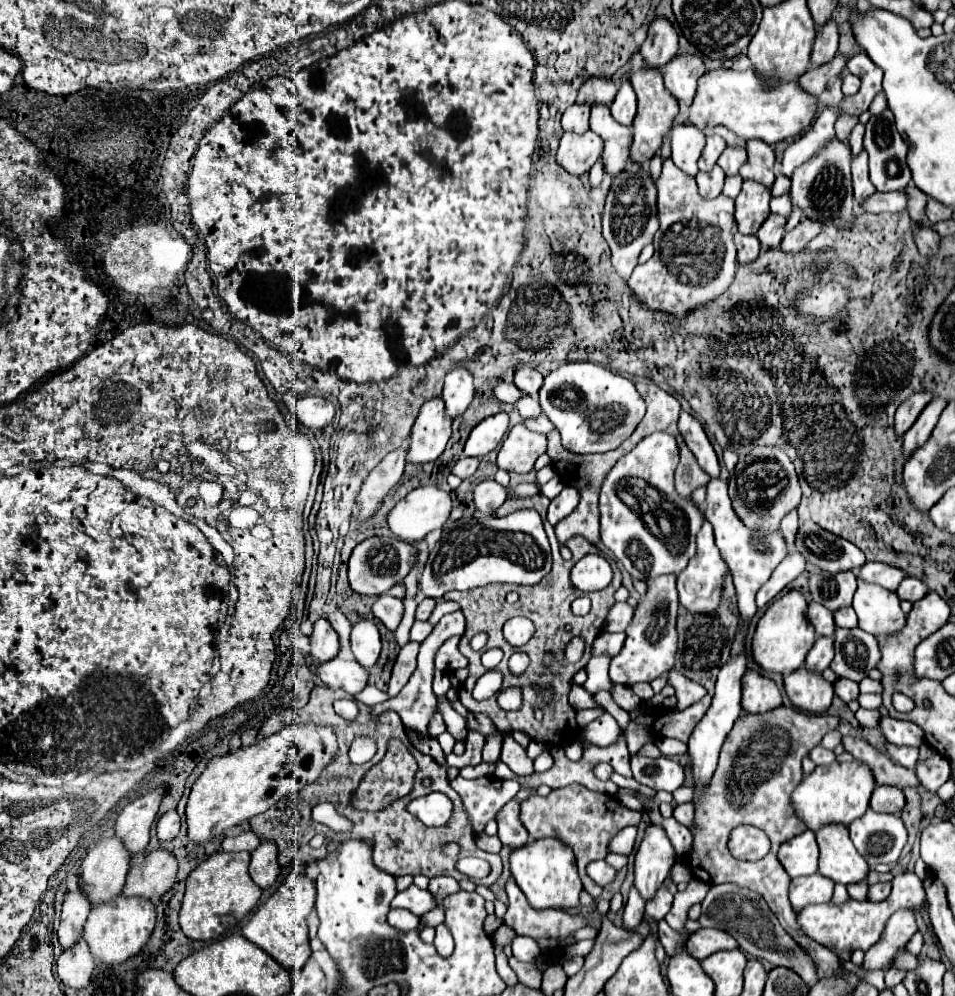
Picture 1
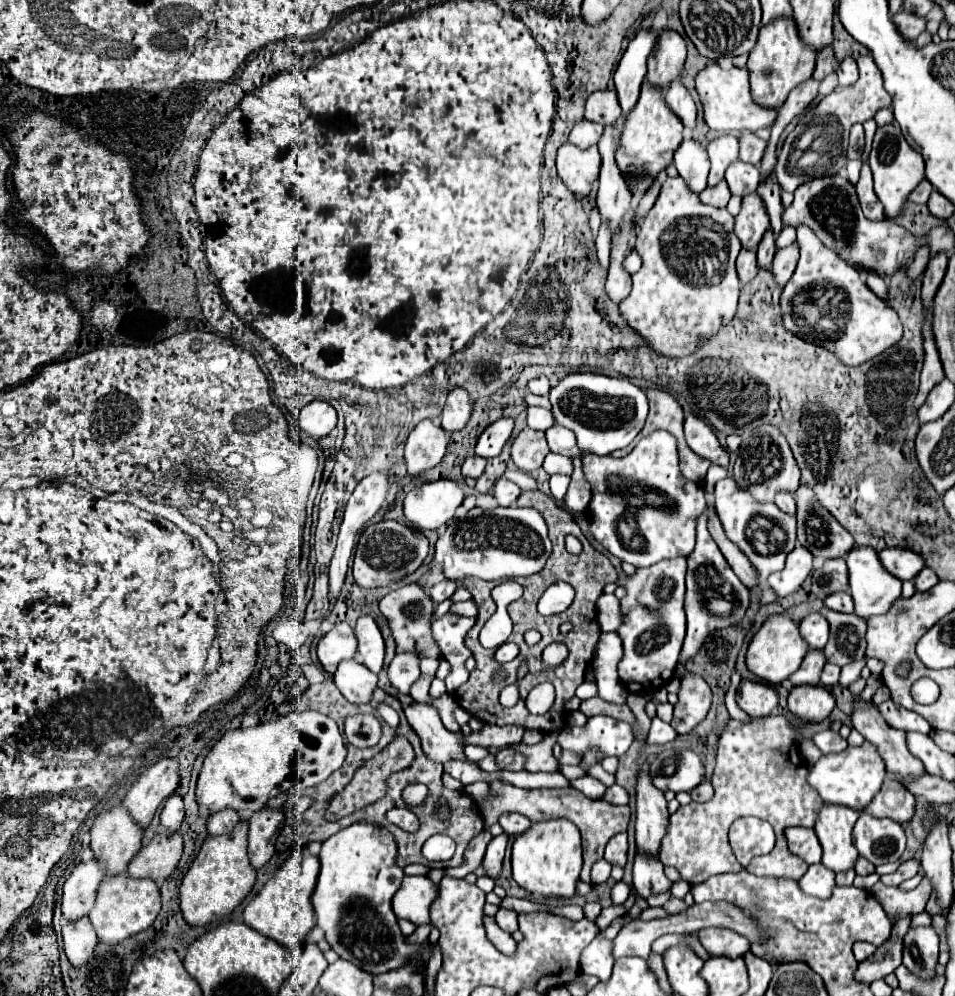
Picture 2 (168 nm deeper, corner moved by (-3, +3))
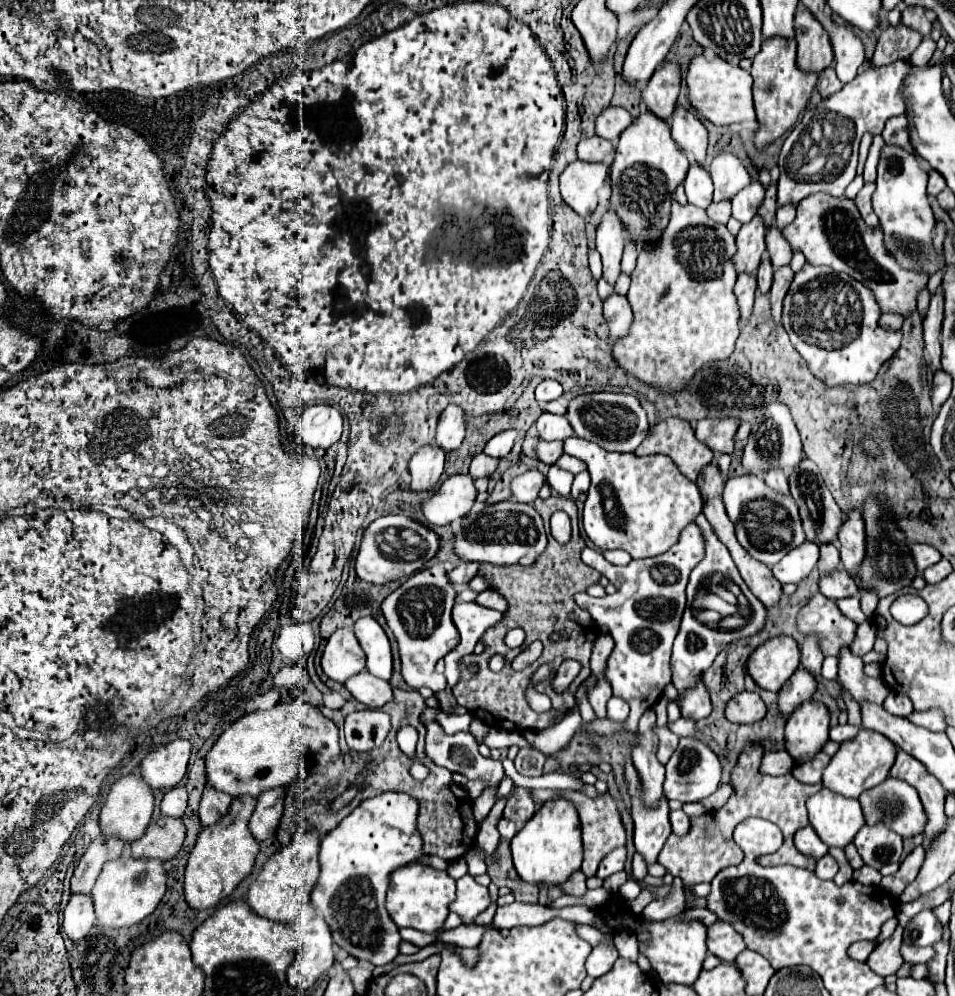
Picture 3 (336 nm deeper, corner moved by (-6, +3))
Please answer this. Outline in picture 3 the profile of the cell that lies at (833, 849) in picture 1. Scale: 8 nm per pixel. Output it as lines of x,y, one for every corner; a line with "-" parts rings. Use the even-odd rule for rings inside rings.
821,790
807,802
809,822
827,846
845,848
865,824
859,800
841,798
831,790

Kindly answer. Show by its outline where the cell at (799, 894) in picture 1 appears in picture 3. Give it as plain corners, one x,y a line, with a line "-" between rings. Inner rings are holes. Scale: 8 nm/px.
823,856
819,862
817,862
817,868
815,868
815,876
821,878
821,880
833,880
833,876
837,874
837,862
833,860
833,856

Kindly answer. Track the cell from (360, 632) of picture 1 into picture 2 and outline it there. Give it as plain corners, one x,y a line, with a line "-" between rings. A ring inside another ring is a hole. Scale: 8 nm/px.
362,616
356,620
356,638
358,638
358,654
360,662
378,674
384,666
384,638
370,616

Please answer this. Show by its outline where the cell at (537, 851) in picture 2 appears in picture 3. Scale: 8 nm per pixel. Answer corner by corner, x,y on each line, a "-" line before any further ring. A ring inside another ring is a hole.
561,798
541,806
537,814
513,836
511,852
515,870
521,876
521,880
537,886
559,886
567,882
569,876
581,868
583,862
581,828
575,808

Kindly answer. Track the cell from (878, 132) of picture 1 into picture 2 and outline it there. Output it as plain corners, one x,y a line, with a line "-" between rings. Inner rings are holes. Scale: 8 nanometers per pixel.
896,124
882,126
876,130
872,152
870,152
870,170
874,174
874,192
878,200
884,204
884,218
894,220
902,214
902,208
910,196
910,192
924,180
924,162
922,154
914,152
908,142
902,138
902,132

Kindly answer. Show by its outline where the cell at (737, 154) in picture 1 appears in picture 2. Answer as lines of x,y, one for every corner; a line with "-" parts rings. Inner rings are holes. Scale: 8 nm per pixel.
736,162
726,170
726,182
728,182
732,196
744,198
746,194
756,192
756,188
760,184
760,172
752,164

